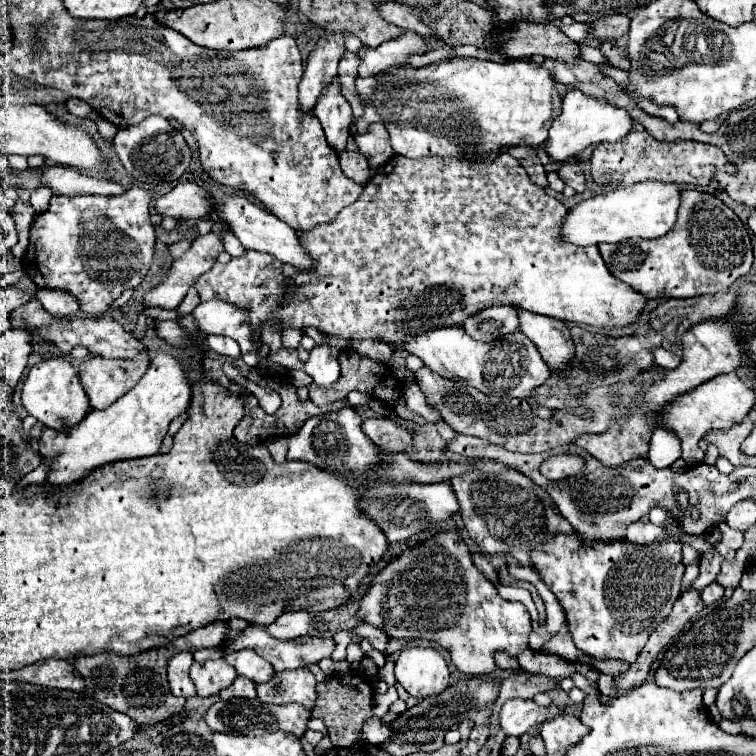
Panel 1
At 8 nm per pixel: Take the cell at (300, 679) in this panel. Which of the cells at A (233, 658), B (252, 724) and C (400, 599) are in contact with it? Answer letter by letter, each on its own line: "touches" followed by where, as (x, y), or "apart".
A: touches (268, 680)
B: touches (283, 704)
C: apart

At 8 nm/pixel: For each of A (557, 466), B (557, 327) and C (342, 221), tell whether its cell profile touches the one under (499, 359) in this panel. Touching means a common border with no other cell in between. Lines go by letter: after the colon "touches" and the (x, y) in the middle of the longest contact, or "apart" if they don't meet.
A: apart
B: touches (537, 348)
C: touches (427, 328)

